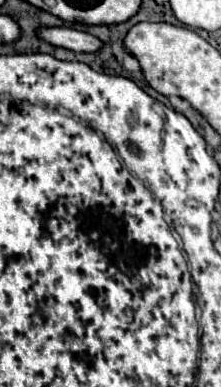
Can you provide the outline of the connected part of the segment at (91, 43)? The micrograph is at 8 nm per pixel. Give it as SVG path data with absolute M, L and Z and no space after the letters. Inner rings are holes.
M43 27L39 29L39 37L55 47L63 47L79 53L93 53L103 47L101 39L69 27Z

